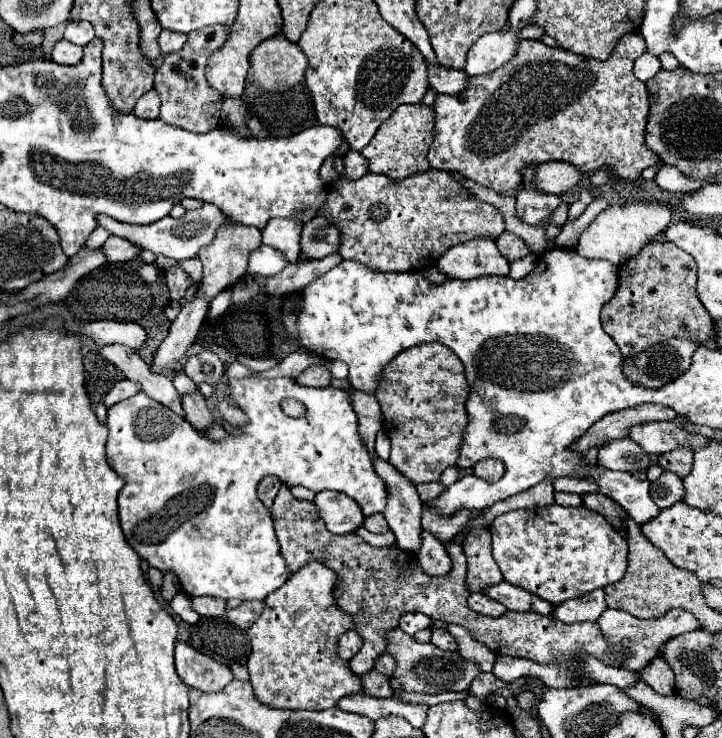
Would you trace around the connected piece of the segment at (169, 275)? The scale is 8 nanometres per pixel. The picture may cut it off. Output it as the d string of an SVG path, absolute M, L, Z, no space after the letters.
M172 266L166 270L166 284L172 296L172 302L178 302L184 298L186 290L194 284L194 280L180 268L180 266Z

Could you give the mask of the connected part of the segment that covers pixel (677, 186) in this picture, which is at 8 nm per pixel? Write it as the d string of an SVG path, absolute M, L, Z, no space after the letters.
M658 164L658 174L656 174L656 184L662 186L664 190L672 190L672 192L694 192L696 188L700 188L700 182L696 180L688 180L686 176L682 176L682 172L678 172L678 168L674 166L666 166L666 164Z

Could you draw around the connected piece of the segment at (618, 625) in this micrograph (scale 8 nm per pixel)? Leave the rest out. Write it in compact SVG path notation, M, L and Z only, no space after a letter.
M608 608L600 616L598 626L604 632L604 636L608 638L610 646L618 652L618 656L622 656L620 646L630 648L632 656L628 660L624 660L622 668L638 672L640 668L644 668L644 664L650 660L650 656L654 656L654 654L658 654L662 650L662 646L664 646L666 640L670 640L674 636L680 636L680 634L686 634L686 632L692 632L692 630L698 630L700 622L696 620L696 616L692 612L686 612L686 610L668 610L666 616L662 616L658 620L640 620L640 618L630 616L628 612L620 612L620 610L610 610Z

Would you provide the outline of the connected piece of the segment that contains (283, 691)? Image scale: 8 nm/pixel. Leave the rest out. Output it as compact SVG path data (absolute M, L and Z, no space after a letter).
M310 560L298 572L294 572L282 588L278 588L264 600L266 608L262 616L248 630L252 652L246 664L250 682L260 702L288 710L326 710L336 706L340 698L362 692L360 676L356 676L350 670L348 662L338 656L338 638L344 632L354 630L354 618L336 604L336 582L338 578L334 570L330 570L322 560Z

